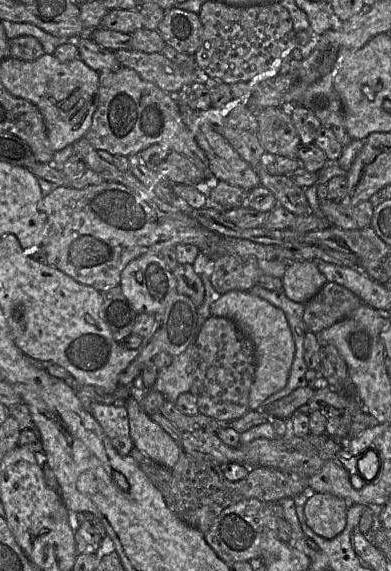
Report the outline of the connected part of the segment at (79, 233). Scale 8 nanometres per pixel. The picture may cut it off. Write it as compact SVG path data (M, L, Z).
M117 183L83 189L57 187L45 195L43 206L48 232L41 249L47 265L99 292L119 286L123 269L142 255L159 255L178 244L192 244L202 250L208 243L209 231L159 217L133 190Z

